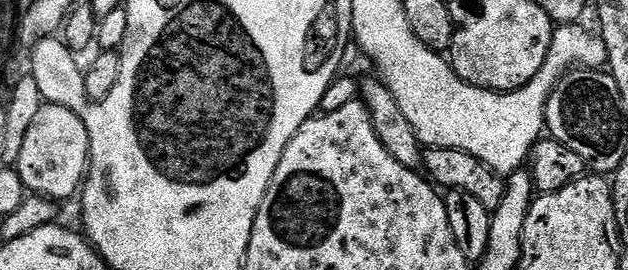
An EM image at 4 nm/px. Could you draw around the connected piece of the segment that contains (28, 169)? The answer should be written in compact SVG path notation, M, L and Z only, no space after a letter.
M45 102L35 115L31 128L27 128L27 137L23 140L23 149L19 152L16 169L23 180L29 194L41 194L45 198L62 200L69 198L82 189L87 178L87 171L91 165L89 157L89 137L86 125L79 116L71 112L70 108L61 107L59 104Z

